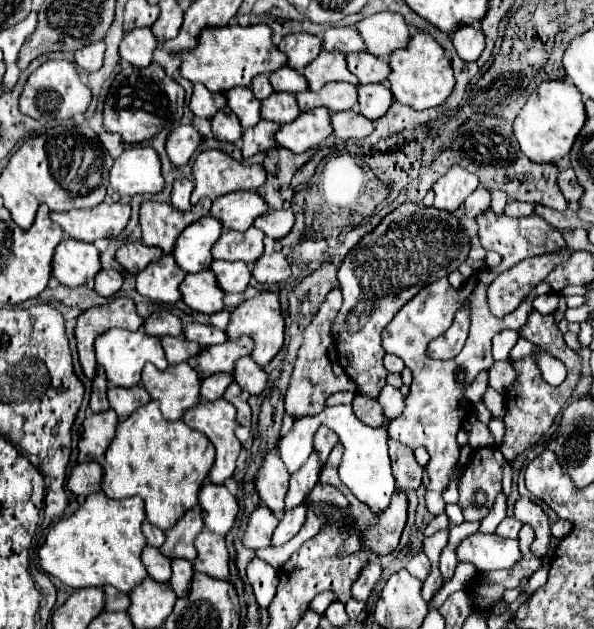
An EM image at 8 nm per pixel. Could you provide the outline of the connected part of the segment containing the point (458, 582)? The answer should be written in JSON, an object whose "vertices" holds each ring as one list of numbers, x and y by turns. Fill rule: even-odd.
{"vertices":[[460,562,458,564,458,568,456,568,456,574,454,574,454,578,450,580,450,582,446,582,440,590,438,590,438,594,432,598,432,602,430,602,430,608,432,606,440,606,452,592,458,592,458,590,464,590,466,588,466,584,472,580,476,576,476,568,474,566,468,566,466,562]]}

